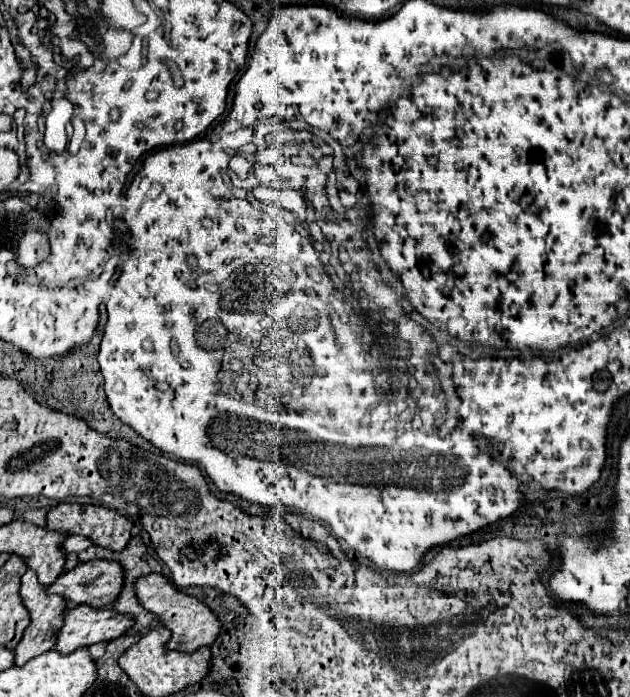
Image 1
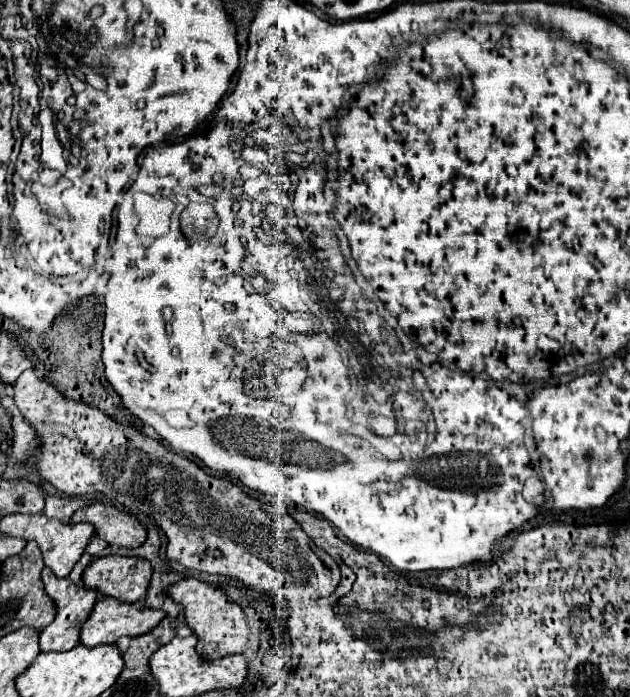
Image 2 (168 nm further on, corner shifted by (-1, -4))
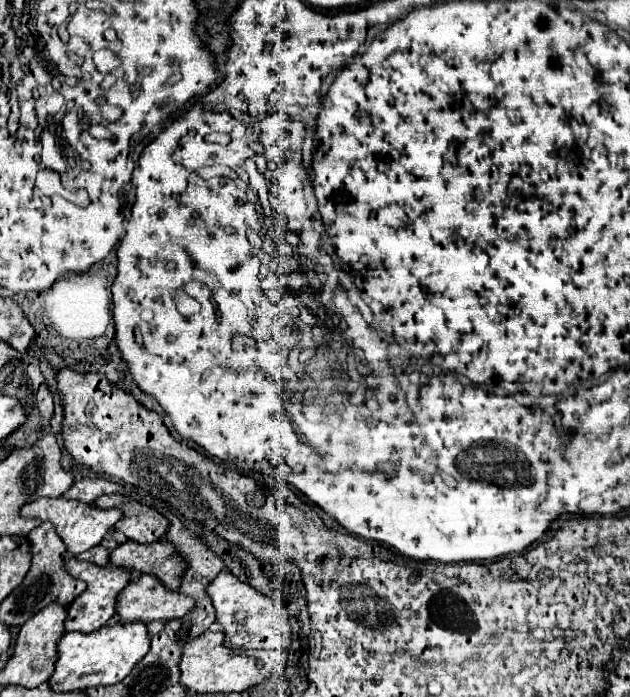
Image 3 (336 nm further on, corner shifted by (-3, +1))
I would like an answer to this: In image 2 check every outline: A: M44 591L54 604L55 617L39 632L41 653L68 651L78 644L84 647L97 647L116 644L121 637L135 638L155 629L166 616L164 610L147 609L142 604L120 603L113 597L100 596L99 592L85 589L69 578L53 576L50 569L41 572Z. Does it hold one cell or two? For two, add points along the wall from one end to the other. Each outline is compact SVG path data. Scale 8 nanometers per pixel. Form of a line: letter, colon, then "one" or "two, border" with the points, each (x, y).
A: two, border (100, 596), (79, 628), (79, 643)

